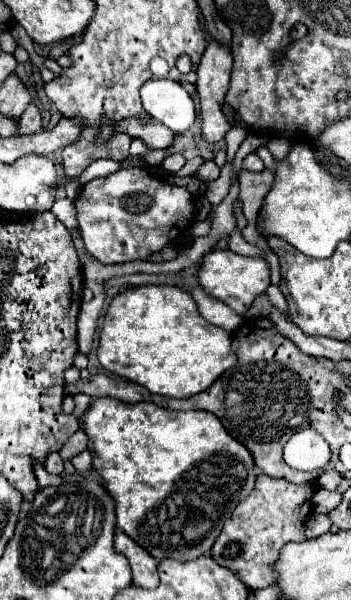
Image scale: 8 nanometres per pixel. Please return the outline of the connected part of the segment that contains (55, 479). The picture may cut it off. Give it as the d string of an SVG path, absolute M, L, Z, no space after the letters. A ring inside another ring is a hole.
M34 463L34 475L36 475L36 481L38 481L40 487L46 487L46 485L60 485L60 483L62 483L62 477L48 473L48 471L42 467L42 463Z

